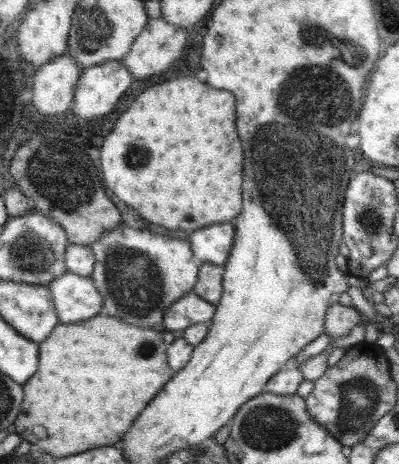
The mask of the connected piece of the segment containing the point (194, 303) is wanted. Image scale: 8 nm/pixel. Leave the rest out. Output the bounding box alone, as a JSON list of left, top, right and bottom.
[162,292,216,331]

